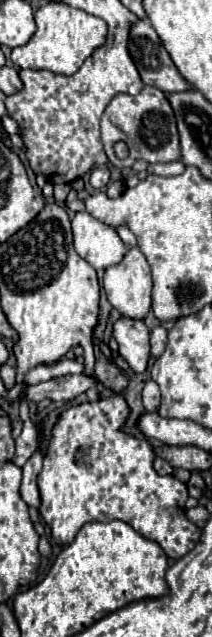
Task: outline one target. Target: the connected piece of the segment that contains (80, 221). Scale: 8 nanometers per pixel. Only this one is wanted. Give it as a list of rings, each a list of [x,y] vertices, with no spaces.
[[[86,210],[76,212],[72,218],[72,234],[78,256],[92,264],[96,270],[118,264],[126,254],[126,246],[114,228],[92,218]]]

